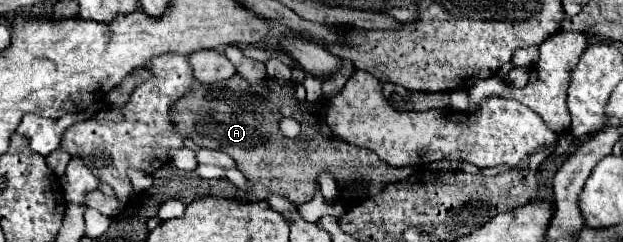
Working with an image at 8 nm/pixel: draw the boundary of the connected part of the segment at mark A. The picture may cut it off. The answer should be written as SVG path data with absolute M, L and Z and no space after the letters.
M233 74L229 80L217 84L201 84L195 80L189 92L173 104L171 122L183 138L191 138L197 146L229 154L251 182L249 192L245 192L249 200L267 200L271 194L279 194L299 206L315 196L317 176L321 172L333 172L339 186L343 186L345 180L363 176L367 180L367 194L371 196L417 170L417 166L393 168L377 158L375 152L335 138L325 124L325 98L319 102L305 100L305 130L301 130L297 138L285 138L279 130L279 122L285 116L293 118L295 108L293 82L281 84L273 78L265 78L263 82L249 84Z

